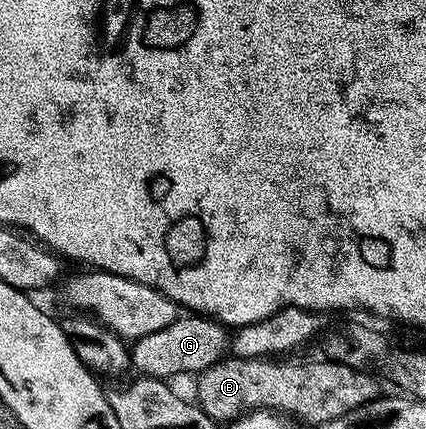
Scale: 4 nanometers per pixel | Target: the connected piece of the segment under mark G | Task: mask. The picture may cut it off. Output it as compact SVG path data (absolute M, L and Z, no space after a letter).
M190 313L168 325L168 329L160 329L157 333L148 333L148 337L133 340L130 361L139 376L168 380L176 373L201 373L220 362L227 351L227 328L216 319Z

